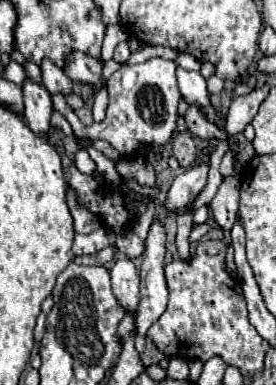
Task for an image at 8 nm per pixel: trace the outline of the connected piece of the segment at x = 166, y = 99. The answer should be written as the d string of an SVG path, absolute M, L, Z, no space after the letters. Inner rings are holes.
M153 57L145 63L131 65L125 63L121 65L107 83L109 89L109 107L107 107L107 117L101 123L93 123L84 126L73 112L65 100L63 94L52 95L54 109L58 110L70 123L73 134L77 138L89 137L89 139L103 139L109 141L125 159L131 159L137 153L137 147L143 143L149 147L155 145L165 145L171 141L175 121L177 121L177 103L179 103L179 89L177 89L177 79L175 79L175 61ZM145 91L145 101L151 99L151 119L143 119L141 109L139 109L139 95Z

